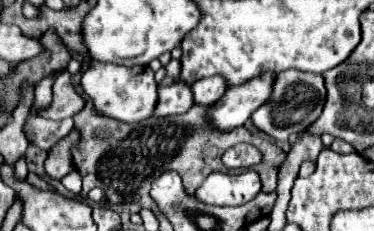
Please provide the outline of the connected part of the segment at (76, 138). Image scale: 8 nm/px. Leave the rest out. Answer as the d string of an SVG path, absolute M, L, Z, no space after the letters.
M72 129L64 139L60 139L50 151L46 159L46 173L52 179L62 179L66 173L74 169L72 165L72 147L80 143L80 133Z

